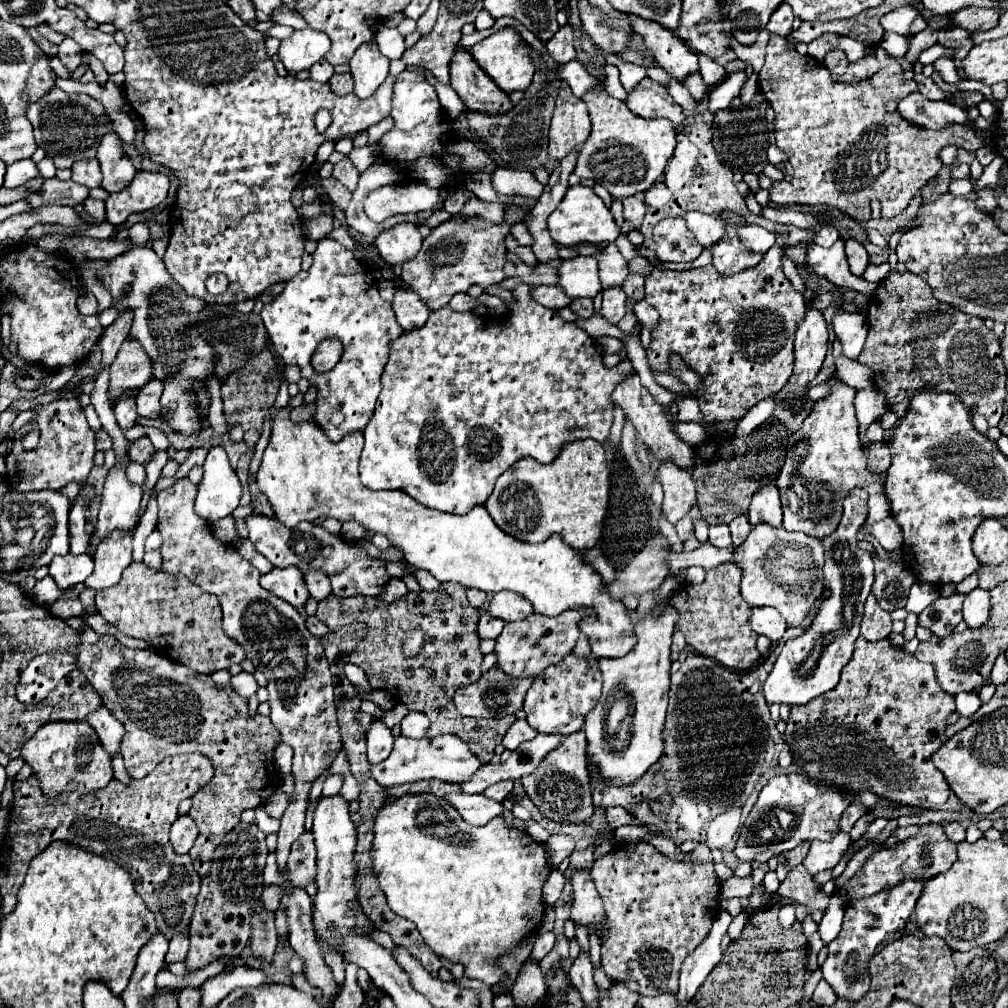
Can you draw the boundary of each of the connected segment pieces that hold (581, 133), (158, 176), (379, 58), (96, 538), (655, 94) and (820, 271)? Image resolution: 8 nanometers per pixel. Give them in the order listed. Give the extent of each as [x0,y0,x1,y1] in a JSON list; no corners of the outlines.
[[548,82,592,161],[106,171,170,227],[350,41,390,99],[90,463,142,553],[626,79,686,133],[806,239,876,295]]

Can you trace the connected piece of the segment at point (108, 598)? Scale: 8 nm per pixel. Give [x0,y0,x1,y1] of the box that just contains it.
[96,563,246,675]

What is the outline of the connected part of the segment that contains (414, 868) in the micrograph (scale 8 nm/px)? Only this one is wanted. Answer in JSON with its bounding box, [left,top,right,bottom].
[372,795,552,987]

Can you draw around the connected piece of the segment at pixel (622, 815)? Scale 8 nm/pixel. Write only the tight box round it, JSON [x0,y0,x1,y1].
[604,807,634,827]

